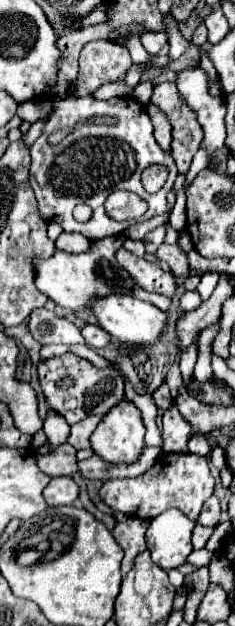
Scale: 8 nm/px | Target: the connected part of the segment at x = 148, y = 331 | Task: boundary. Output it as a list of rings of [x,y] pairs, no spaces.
[[[111,294],[107,298],[99,298],[95,300],[95,304],[91,304],[91,312],[97,316],[99,326],[109,332],[109,336],[119,342],[119,344],[129,344],[129,346],[151,346],[157,340],[161,340],[161,336],[165,334],[169,316],[167,312],[151,306],[149,302],[143,302],[139,298],[133,296],[119,296],[119,294]]]

